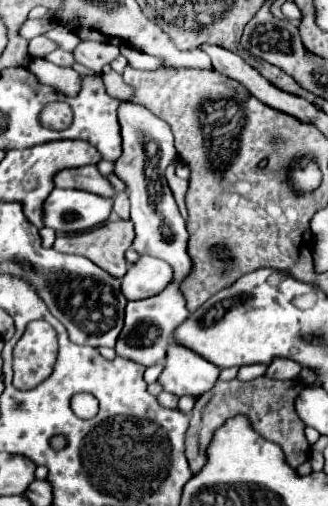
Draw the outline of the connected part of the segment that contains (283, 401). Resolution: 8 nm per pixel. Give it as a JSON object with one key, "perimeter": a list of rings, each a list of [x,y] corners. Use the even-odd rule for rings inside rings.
{"perimeter":[[[259,376],[253,382],[239,382],[239,380],[218,380],[215,386],[203,396],[199,397],[192,410],[189,428],[185,438],[185,454],[189,460],[189,468],[193,474],[199,474],[203,464],[207,462],[207,446],[213,440],[215,430],[229,418],[243,414],[249,418],[253,430],[257,430],[263,438],[283,448],[287,464],[297,468],[309,458],[309,442],[303,434],[305,424],[295,412],[295,398],[305,388],[299,380],[271,380],[267,376]]]}

